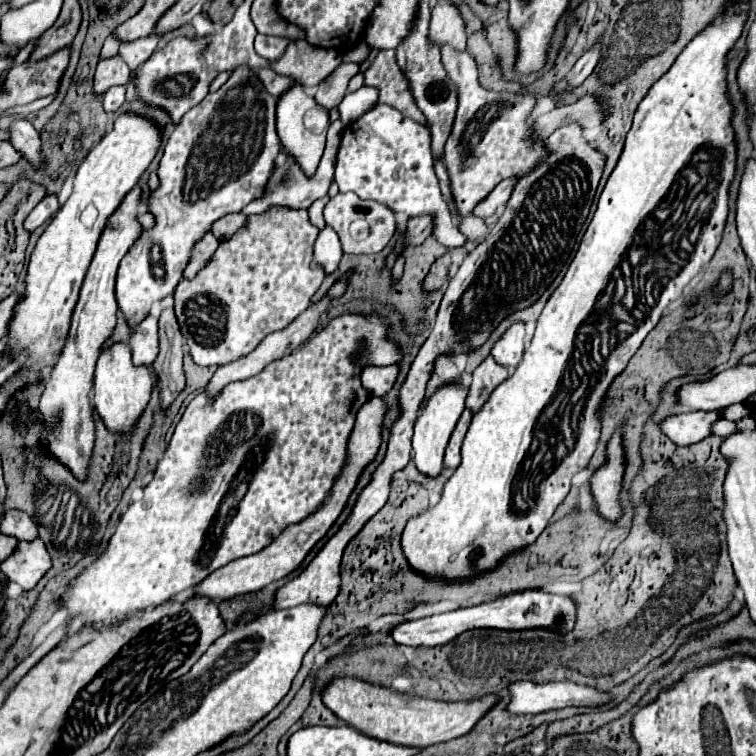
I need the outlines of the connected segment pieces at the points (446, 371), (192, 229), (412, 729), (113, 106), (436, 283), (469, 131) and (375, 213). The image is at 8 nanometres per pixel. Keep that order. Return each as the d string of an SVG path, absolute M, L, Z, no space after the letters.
M440 356L440 360L438 360L438 364L436 364L436 368L434 368L434 374L432 374L430 382L428 382L426 392L432 394L432 392L436 392L440 386L444 386L444 384L460 384L460 382L462 382L462 374L460 374L460 370L456 368L454 360L450 360L450 358L446 360L446 356Z
M242 64L242 68L234 68L230 72L228 82L218 92L208 94L176 124L158 166L160 186L152 190L148 198L148 212L156 222L150 230L142 230L138 242L134 242L122 258L116 274L116 302L130 332L134 332L134 328L150 314L154 302L174 294L174 288L178 286L178 280L182 280L182 272L190 262L192 246L200 240L200 236L210 232L216 220L232 212L242 212L246 204L264 196L266 184L274 172L274 160L280 152L280 138L276 134L276 102L278 100L268 94L260 82L258 70Z
M340 676L334 678L324 690L322 690L322 700L326 708L330 708L338 718L346 720L354 728L358 728L362 734L384 740L390 744L402 744L402 746L434 746L438 742L446 742L458 736L464 736L478 724L490 708L498 704L496 694L486 694L476 700L462 700L462 702L436 702L420 696L410 696L410 694L400 694L392 692L384 686L364 682L360 678L350 678L350 676Z
M114 86L104 94L104 110L106 112L118 112L120 106L124 104L124 94L126 88L124 86Z
M466 246L464 248L454 248L454 250L448 250L448 254L444 254L440 260L436 260L432 270L430 270L430 274L426 276L426 282L424 282L426 290L442 288L448 282L448 268L450 268L452 252L468 252L468 250L466 250Z
M448 44L442 46L442 64L458 88L458 112L452 134L444 148L444 164L450 174L454 202L460 216L472 212L472 208L494 190L506 178L522 178L534 164L540 164L548 156L546 142L532 136L530 114L536 98L532 94L514 92L490 92L478 84L476 62L468 50L454 50Z
M336 194L324 208L324 220L336 230L344 254L378 254L388 246L396 232L396 216L384 204L372 200L360 200L354 194Z

